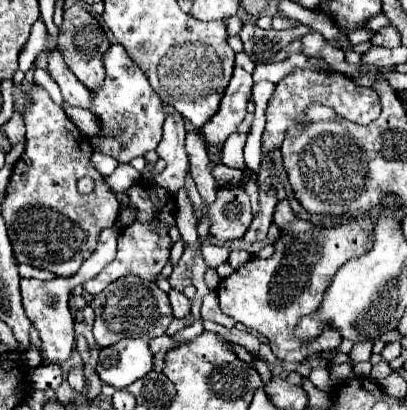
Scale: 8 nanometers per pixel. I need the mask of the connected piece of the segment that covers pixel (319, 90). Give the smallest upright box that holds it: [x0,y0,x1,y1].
[262,70,380,156]

